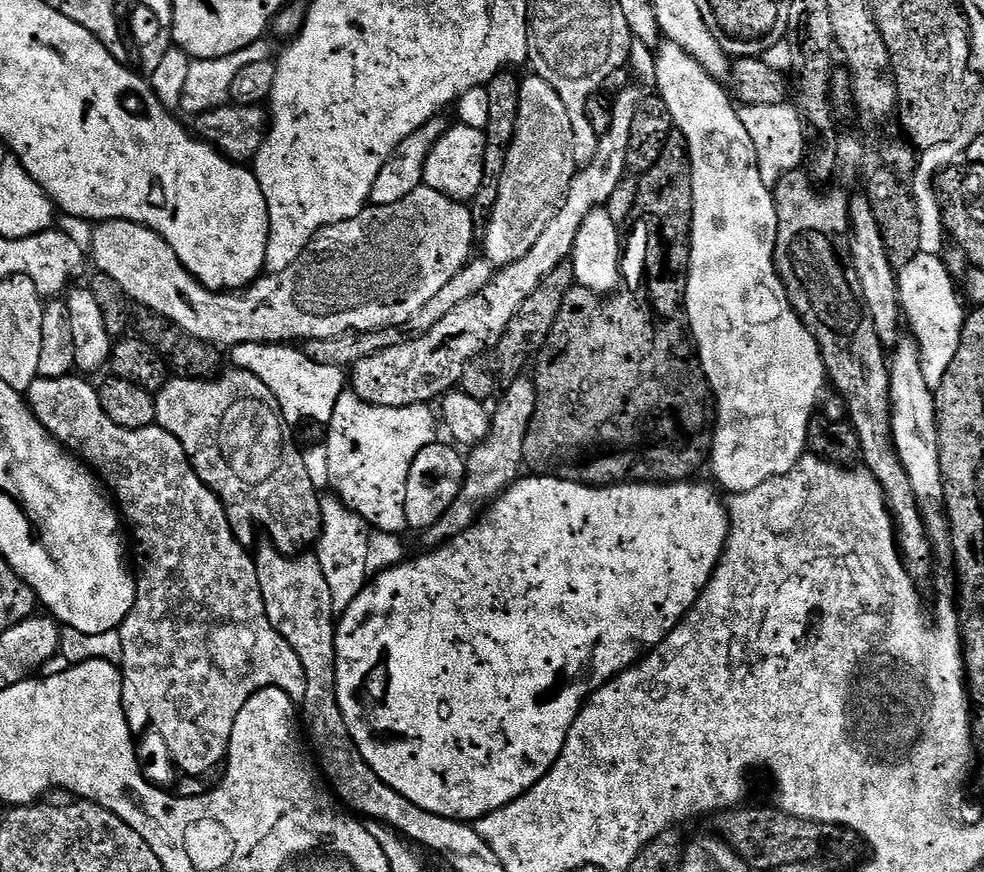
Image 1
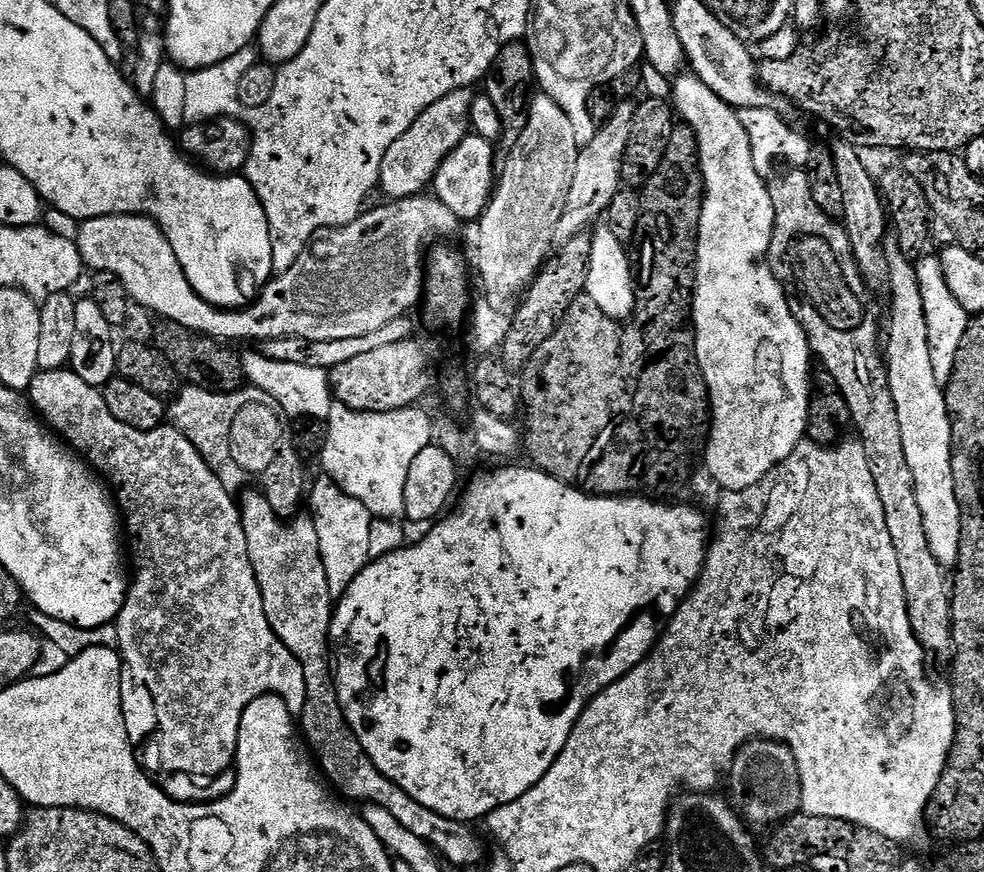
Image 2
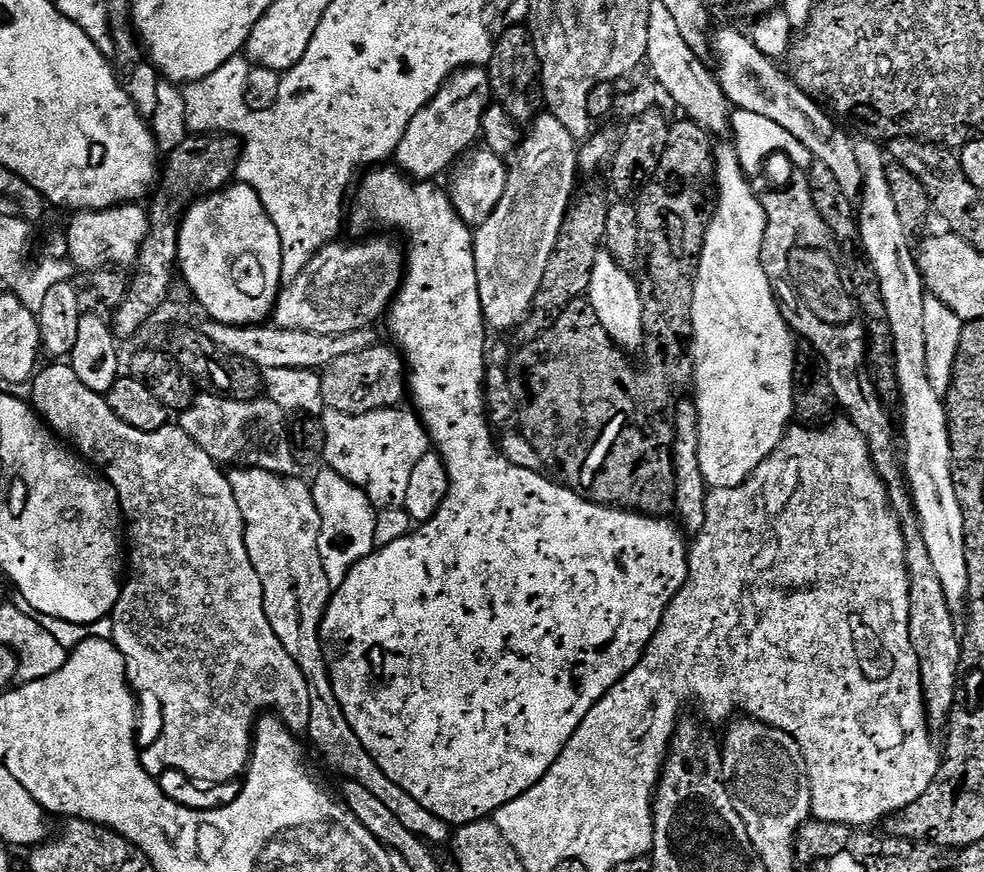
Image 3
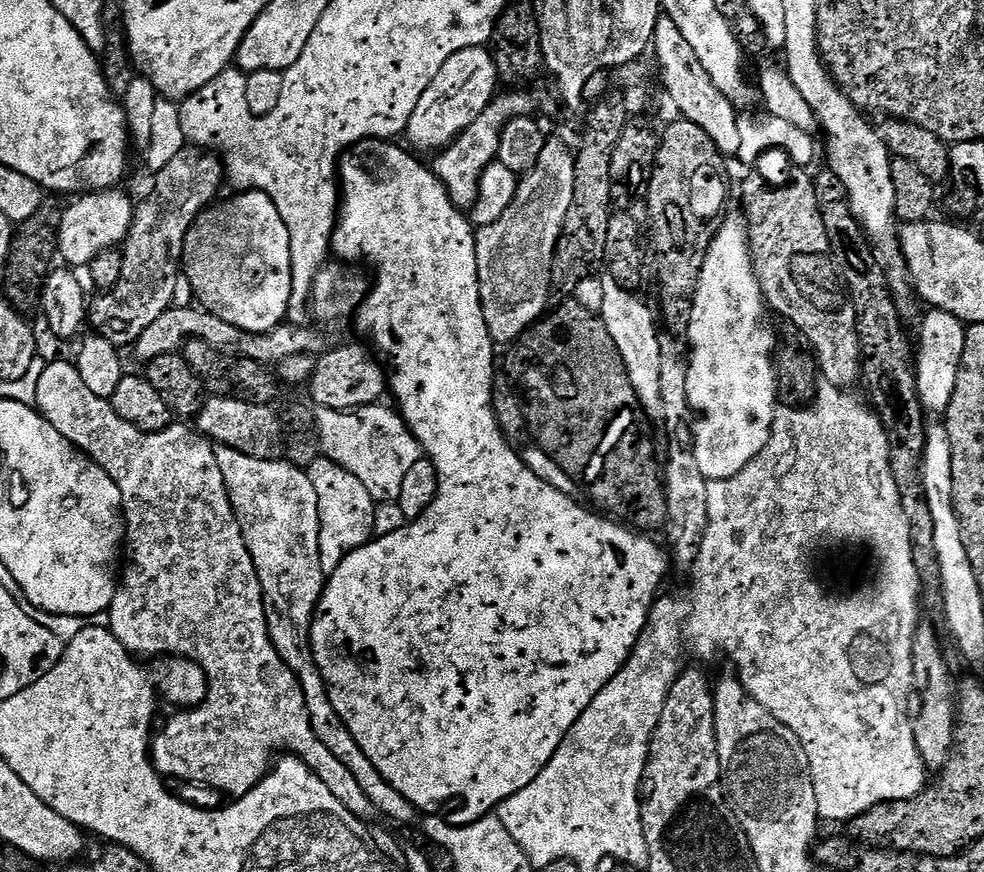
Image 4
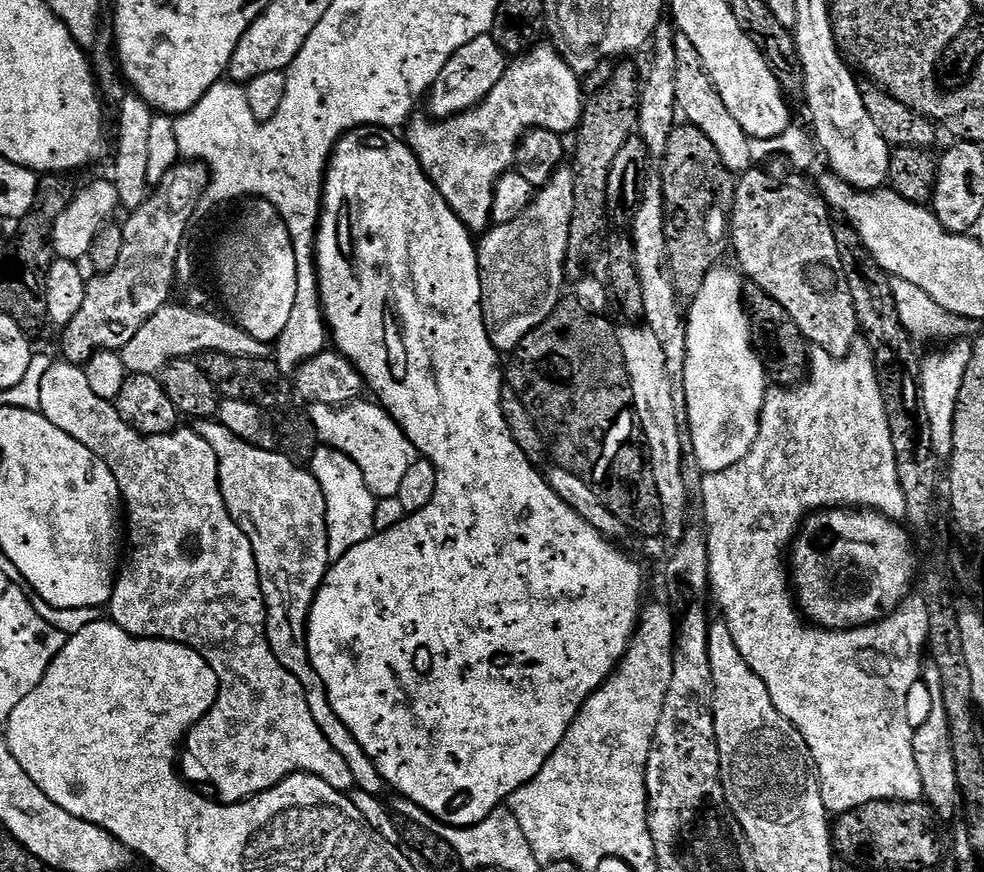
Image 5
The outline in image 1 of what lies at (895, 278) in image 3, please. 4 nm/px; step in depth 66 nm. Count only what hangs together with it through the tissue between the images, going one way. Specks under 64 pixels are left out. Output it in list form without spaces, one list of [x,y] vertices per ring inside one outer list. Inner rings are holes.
[[[901,338],[890,354],[890,390],[892,391],[892,440],[900,456],[906,474],[910,474],[910,486],[914,486],[916,499],[944,499],[944,479],[940,465],[940,428],[936,425],[936,397],[934,389],[926,386],[926,374],[922,374],[920,347],[915,339]]]

